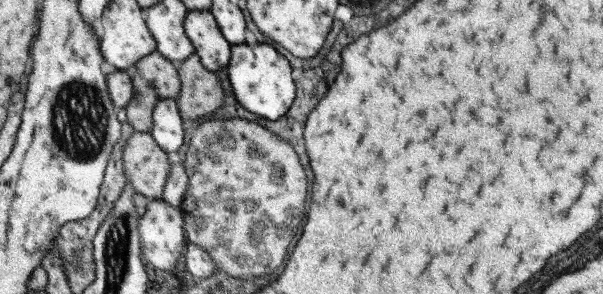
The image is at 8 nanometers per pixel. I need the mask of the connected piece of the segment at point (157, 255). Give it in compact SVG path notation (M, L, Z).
M163 199L151 200L151 203L147 205L147 211L139 219L138 227L143 257L157 269L171 271L177 265L179 257L183 255L188 244L184 229L184 219L181 218L179 208L169 205Z

